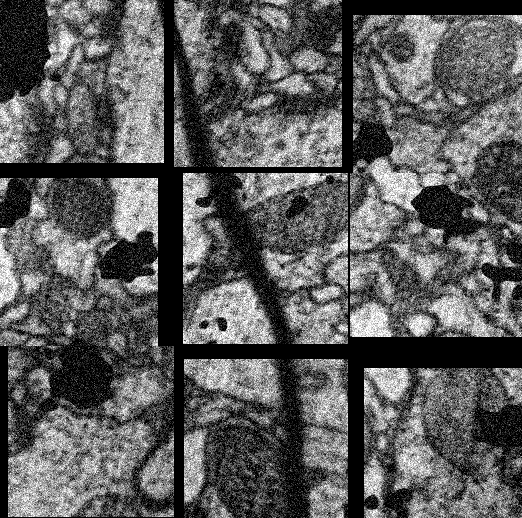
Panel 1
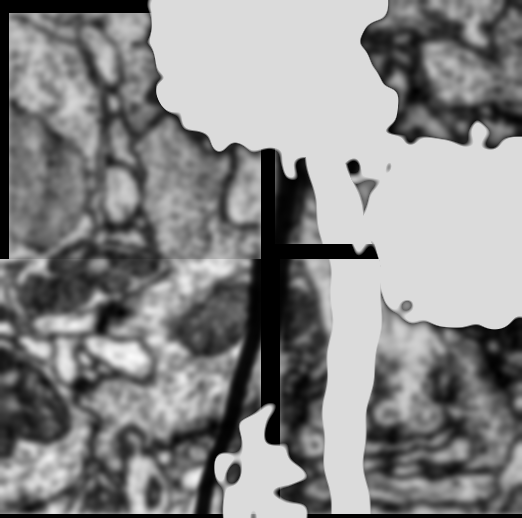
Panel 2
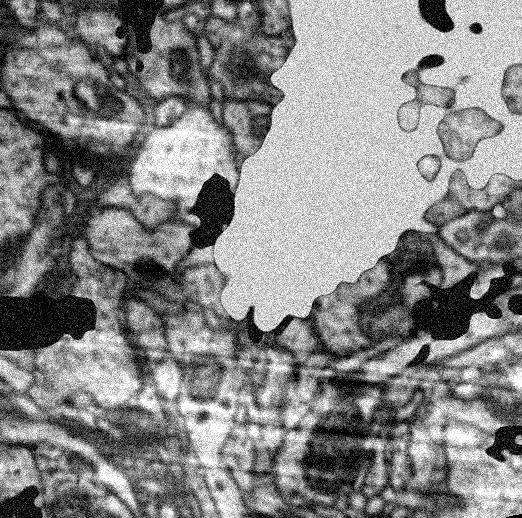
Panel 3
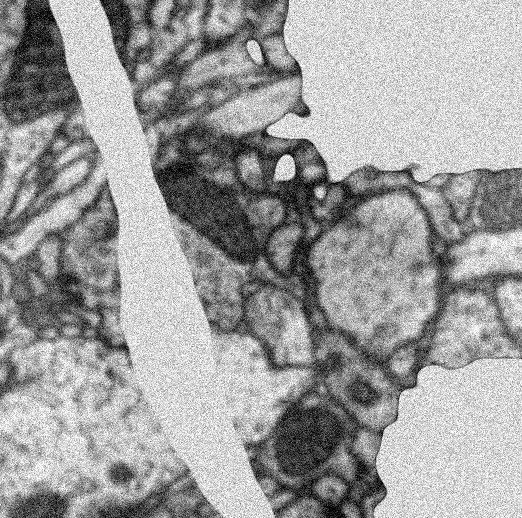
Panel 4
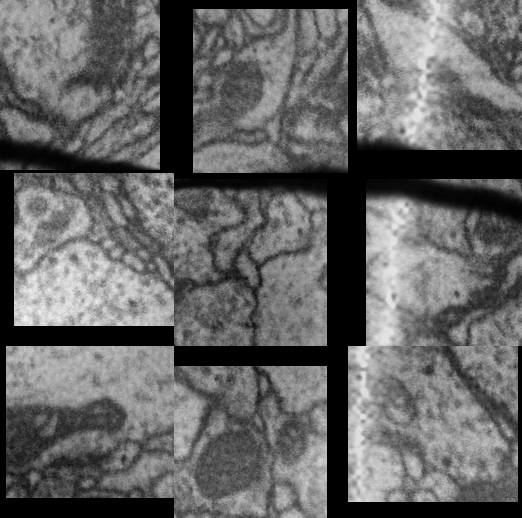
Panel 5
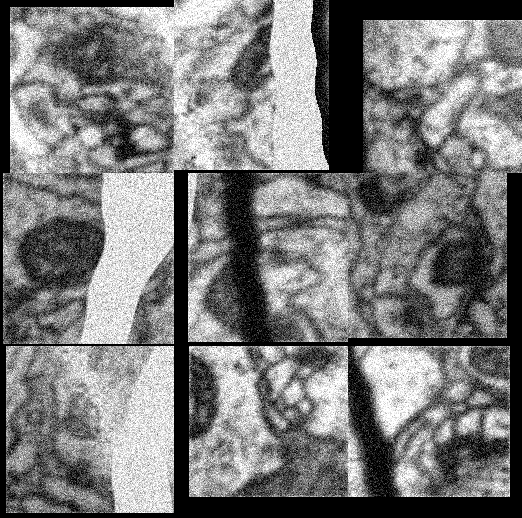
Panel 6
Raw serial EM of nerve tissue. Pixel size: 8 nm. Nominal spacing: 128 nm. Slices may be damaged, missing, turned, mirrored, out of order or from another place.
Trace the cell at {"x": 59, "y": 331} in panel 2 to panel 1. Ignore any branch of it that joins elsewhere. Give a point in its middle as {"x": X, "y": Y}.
{"x": 415, "y": 225}

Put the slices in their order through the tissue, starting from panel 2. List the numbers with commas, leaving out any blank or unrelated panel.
2, 1, 4, 5, 3, 6

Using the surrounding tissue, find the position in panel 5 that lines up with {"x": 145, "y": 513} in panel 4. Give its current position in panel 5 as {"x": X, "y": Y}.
{"x": 127, "y": 454}

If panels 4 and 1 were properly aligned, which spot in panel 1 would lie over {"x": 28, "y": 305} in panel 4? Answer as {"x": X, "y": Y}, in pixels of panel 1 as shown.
{"x": 300, "y": 70}

